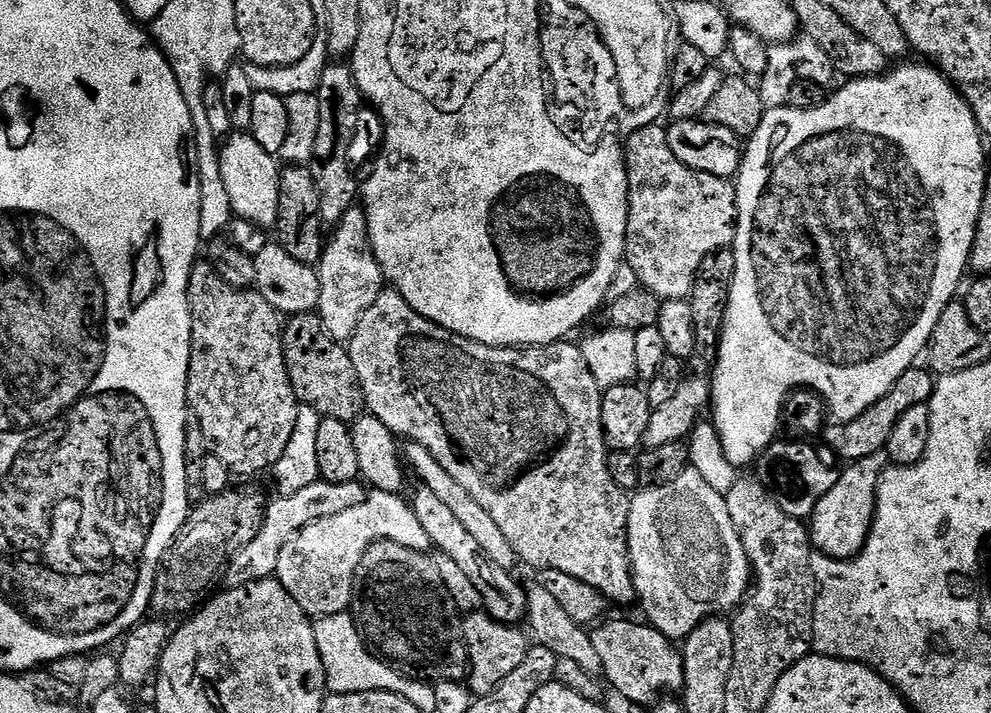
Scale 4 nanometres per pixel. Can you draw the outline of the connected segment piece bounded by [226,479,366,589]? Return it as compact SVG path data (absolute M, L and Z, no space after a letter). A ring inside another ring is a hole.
M319 479L312 485L306 486L304 490L300 490L298 494L292 494L290 497L277 495L264 513L264 521L254 542L242 546L242 550L238 550L236 557L228 563L227 587L229 589L241 588L259 580L273 579L278 570L278 558L282 558L282 550L286 542L293 540L303 528L322 518L334 518L338 514L346 514L360 507L366 500L364 491L366 491L365 485L360 480L335 484Z

